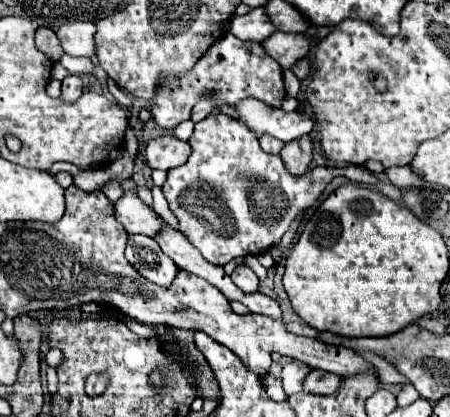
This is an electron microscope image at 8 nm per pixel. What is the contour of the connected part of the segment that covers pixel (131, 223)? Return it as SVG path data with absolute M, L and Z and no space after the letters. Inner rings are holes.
M125 194L115 204L115 218L123 224L129 234L153 236L161 228L161 220L153 208L143 204L137 196Z

